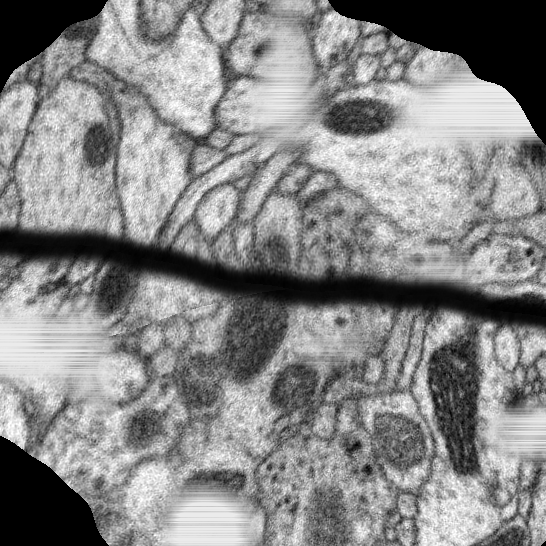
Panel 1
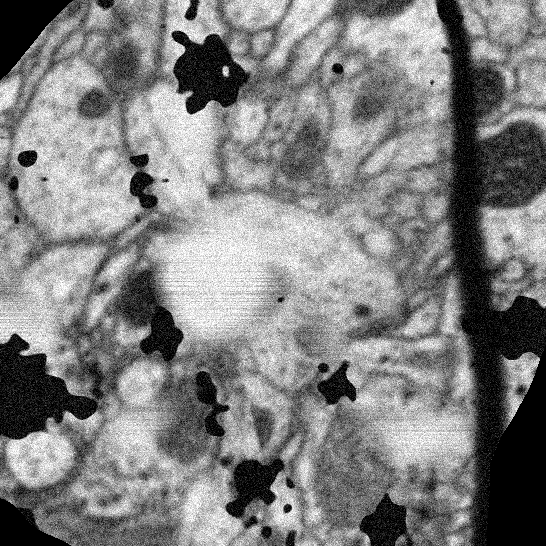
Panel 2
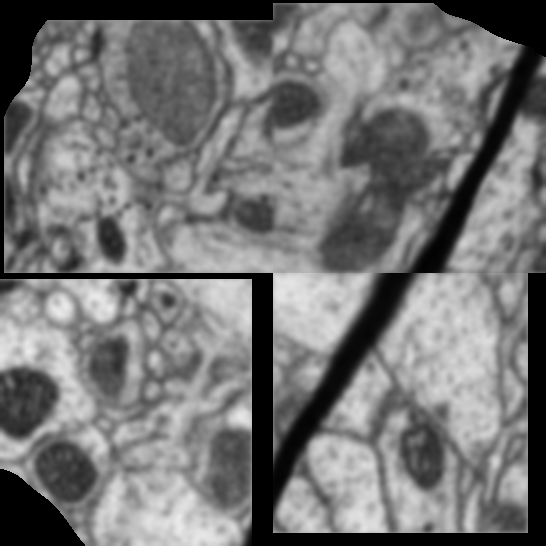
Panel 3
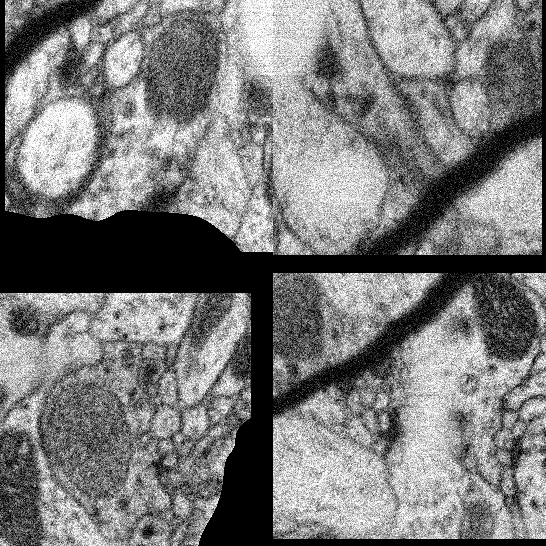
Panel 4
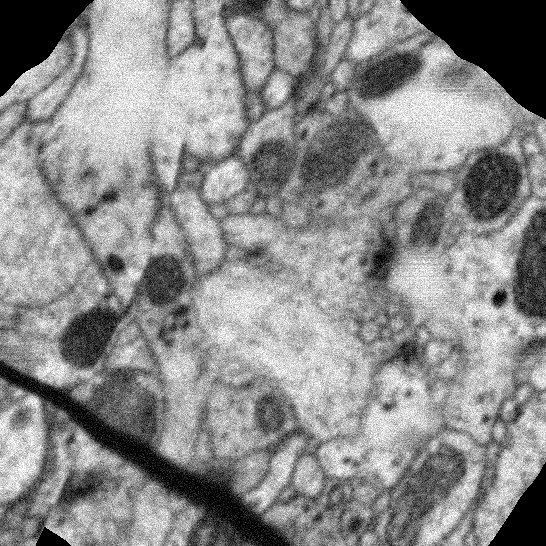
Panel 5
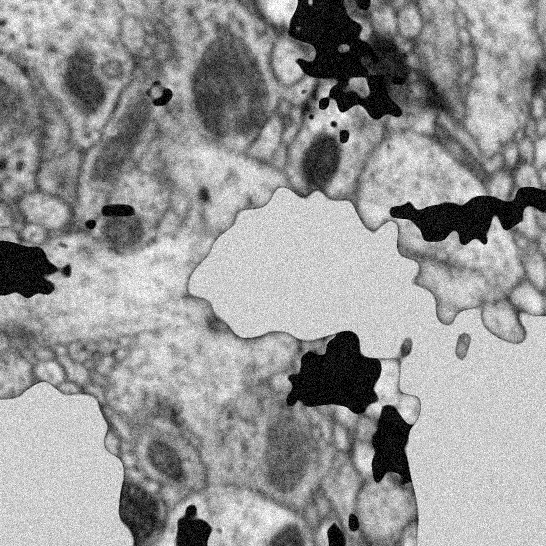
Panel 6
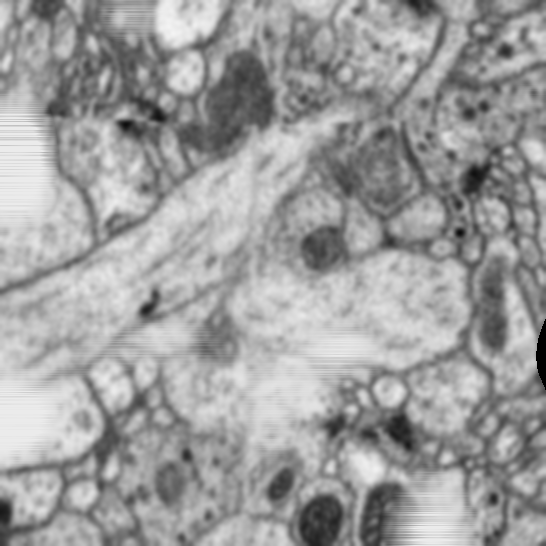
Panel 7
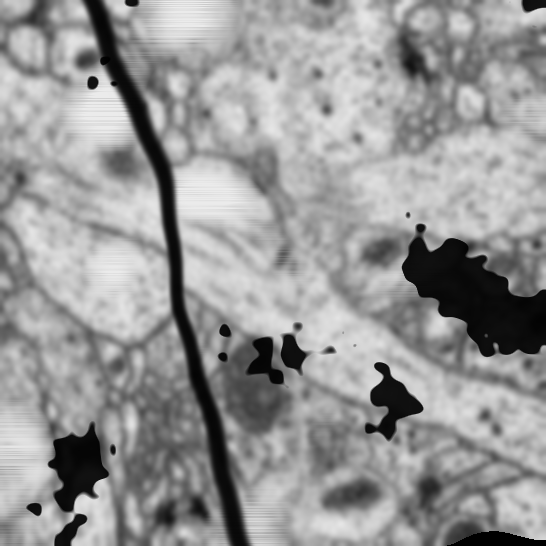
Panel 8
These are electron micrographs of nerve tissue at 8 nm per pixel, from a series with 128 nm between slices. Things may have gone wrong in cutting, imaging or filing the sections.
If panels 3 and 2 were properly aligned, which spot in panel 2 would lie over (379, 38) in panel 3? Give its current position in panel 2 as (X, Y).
(188, 543)

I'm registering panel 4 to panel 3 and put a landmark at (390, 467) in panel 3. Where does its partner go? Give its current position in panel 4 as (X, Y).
(354, 38)

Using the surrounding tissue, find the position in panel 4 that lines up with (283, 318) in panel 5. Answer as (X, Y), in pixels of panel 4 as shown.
(300, 454)

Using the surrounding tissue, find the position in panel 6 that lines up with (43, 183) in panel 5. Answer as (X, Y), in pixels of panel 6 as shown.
(463, 267)

